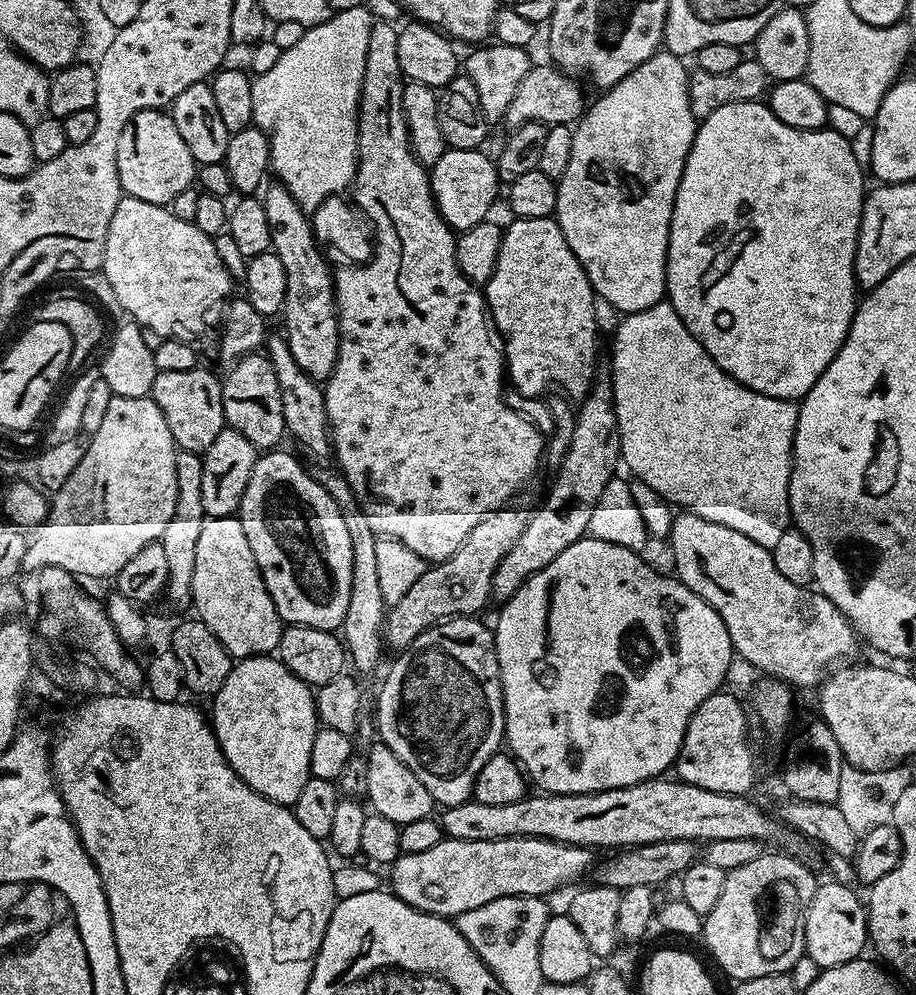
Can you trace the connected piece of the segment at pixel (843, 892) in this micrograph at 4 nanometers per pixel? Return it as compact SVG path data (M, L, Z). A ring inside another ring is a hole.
M821 883L810 902L810 910L806 914L806 934L804 935L804 951L814 962L818 962L821 970L842 966L846 962L857 959L860 952L869 943L868 914L866 904L860 900L844 884Z

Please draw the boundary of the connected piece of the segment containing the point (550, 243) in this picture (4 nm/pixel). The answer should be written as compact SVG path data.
M519 218L503 229L504 237L494 274L486 285L486 307L495 331L502 337L506 376L511 387L524 396L545 395L551 384L557 384L576 402L583 401L598 375L596 355L600 352L600 332L596 329L598 297L592 290L580 259L570 250L562 230L552 218Z

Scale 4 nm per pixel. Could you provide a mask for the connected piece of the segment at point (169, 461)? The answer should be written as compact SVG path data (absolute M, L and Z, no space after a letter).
M151 395L138 398L113 396L98 430L91 432L87 439L78 466L74 466L70 478L66 478L64 485L51 497L48 517L35 529L36 540L35 536L29 539L25 569L58 566L77 578L114 578L118 570L142 550L142 546L157 543L170 518L174 518L178 502L178 449L170 434L170 426L166 426L166 418L162 418L162 410L158 410Z

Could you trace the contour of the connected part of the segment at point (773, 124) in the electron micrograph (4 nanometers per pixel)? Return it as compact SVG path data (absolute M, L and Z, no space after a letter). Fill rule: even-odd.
M760 100L730 102L730 106L721 106L714 110L714 114L699 121L672 207L666 262L666 300L674 306L686 330L702 342L706 354L710 354L710 358L714 358L714 362L718 362L718 366L742 386L770 398L799 401L812 389L814 382L818 382L848 337L858 307L854 254L866 195L864 172L858 158L854 158L852 142L847 135L844 137L842 133L835 132L832 126L814 130L786 126L786 122L779 120L767 103Z

